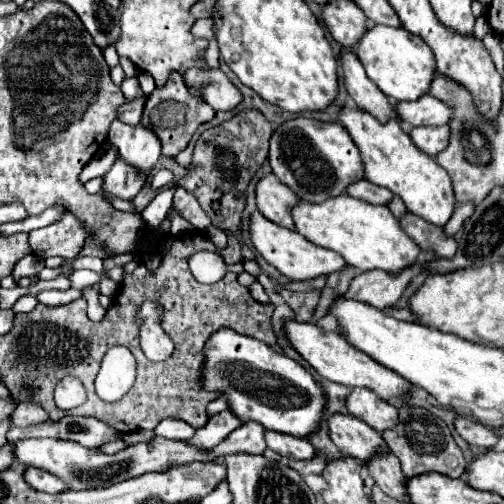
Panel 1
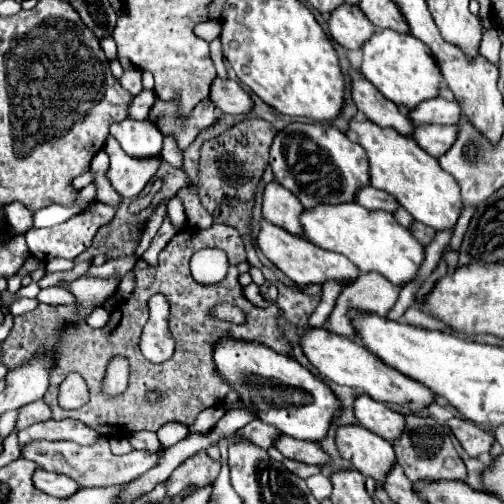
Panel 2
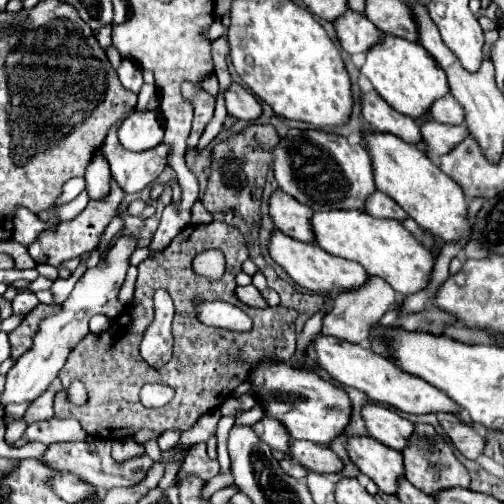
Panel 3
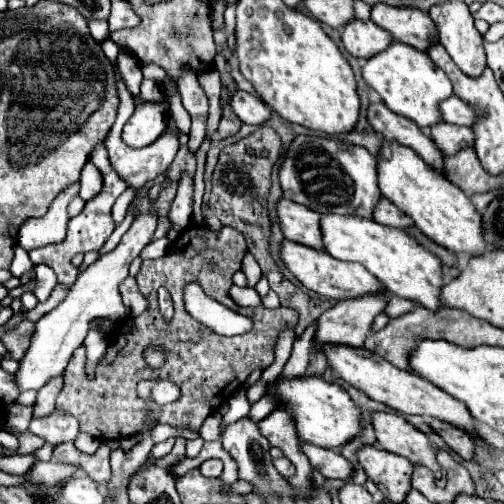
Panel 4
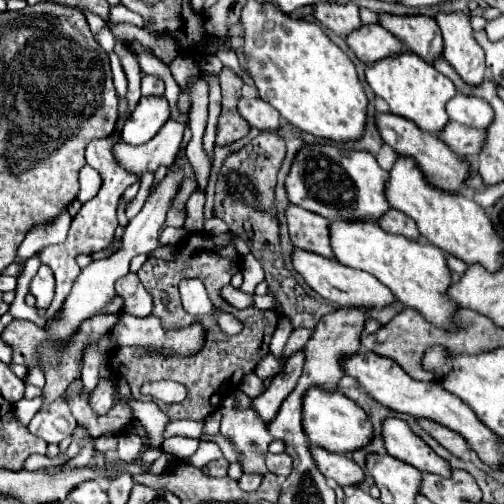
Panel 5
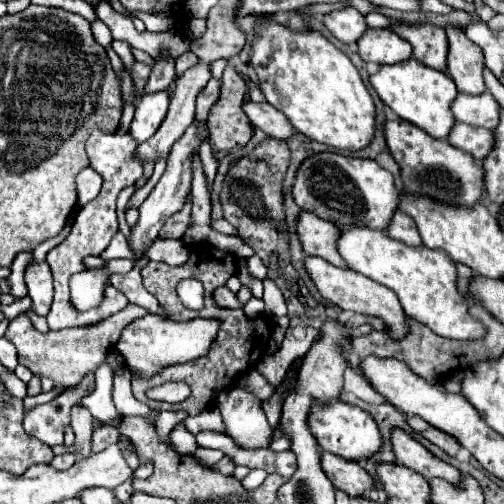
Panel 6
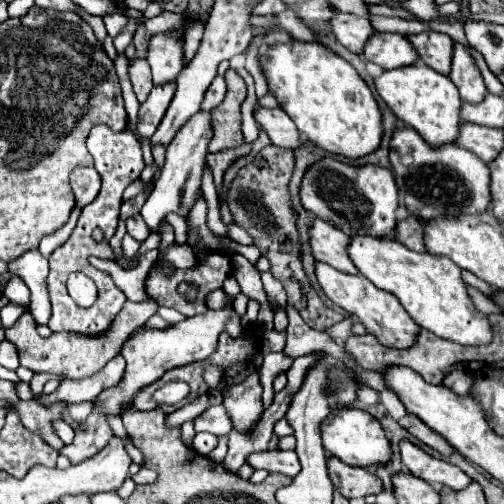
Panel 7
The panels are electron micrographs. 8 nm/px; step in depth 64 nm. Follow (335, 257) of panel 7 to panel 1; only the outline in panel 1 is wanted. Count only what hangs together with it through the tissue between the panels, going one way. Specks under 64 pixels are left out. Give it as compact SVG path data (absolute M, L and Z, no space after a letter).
M266 174L256 184L256 206L262 216L284 226L294 228L290 208L298 202L296 194L282 184L274 174Z

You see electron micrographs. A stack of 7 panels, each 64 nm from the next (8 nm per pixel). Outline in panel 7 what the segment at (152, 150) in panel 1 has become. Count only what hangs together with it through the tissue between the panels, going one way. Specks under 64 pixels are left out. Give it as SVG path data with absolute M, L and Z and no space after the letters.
M164 84L158 88L152 88L152 92L148 94L146 102L140 104L140 112L138 112L138 122L136 122L136 134L140 138L150 138L158 124L164 118L164 112L174 96L174 84Z

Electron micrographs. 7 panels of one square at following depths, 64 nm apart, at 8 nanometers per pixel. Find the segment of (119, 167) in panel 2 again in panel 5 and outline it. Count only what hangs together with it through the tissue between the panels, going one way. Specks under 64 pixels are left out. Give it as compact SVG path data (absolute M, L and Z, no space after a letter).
M168 120L156 136L146 144L130 146L122 140L116 140L114 142L116 162L122 168L128 168L128 172L136 172L138 178L142 178L146 172L154 174L160 166L170 168L180 150L182 132L184 132L182 124Z

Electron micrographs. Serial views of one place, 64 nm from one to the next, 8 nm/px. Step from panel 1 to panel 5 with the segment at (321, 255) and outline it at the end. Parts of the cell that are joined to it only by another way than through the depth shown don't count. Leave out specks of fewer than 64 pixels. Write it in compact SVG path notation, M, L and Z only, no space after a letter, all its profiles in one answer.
M302 248L292 250L292 266L314 292L318 292L322 298L338 306L366 306L366 308L380 310L396 300L394 294L384 284L380 284L380 280L376 280L372 274L358 268L348 268L338 260L324 258L320 254L314 254Z

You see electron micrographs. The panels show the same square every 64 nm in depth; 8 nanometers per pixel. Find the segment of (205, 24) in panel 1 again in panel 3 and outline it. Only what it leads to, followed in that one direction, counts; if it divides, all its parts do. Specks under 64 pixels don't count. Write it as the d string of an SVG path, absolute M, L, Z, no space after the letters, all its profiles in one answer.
M216 18L206 30L204 30L204 36L208 38L208 40L214 41L216 38L220 38L220 36L224 36L224 32L226 32L226 28L224 28L224 24Z

